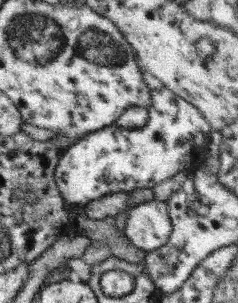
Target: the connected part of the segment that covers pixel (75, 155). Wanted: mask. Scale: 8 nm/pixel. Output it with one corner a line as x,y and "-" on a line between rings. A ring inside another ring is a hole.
167,88
151,90
151,107
149,119
139,128
121,128
116,124
87,133
69,149
61,154
54,171
54,180
63,201
71,206
85,206
92,200
100,199
107,193
131,193
145,188
151,190
153,185
177,175
179,172
191,172
203,164
210,153
215,136
211,124
193,104
185,101
179,94

